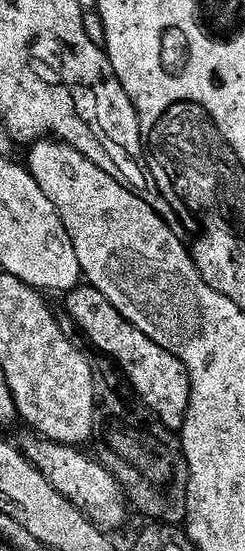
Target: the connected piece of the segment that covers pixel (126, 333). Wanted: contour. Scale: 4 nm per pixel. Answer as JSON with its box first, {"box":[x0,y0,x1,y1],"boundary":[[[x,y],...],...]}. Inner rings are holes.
{"box":[64,284,192,430],"boundary":[[[81,284],[76,289],[67,291],[65,298],[68,299],[65,300],[64,306],[68,309],[69,316],[76,321],[77,328],[102,353],[109,354],[120,365],[121,372],[128,377],[128,382],[136,389],[137,396],[144,401],[141,403],[155,414],[156,419],[167,430],[183,430],[192,391],[188,369],[173,354],[154,344],[150,336],[127,322],[118,312],[118,308],[114,308],[114,304],[110,304],[110,300],[92,286]]]}

